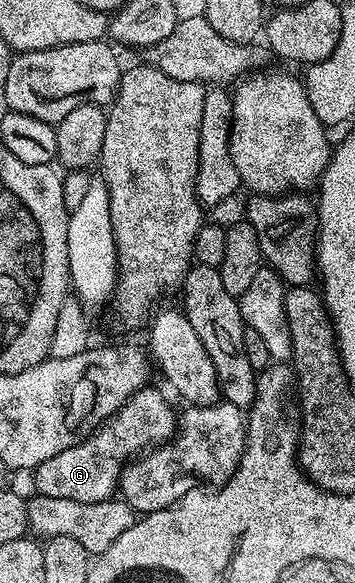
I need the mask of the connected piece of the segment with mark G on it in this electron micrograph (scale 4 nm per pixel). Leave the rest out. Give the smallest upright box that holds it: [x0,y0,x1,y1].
[34,387,178,501]

